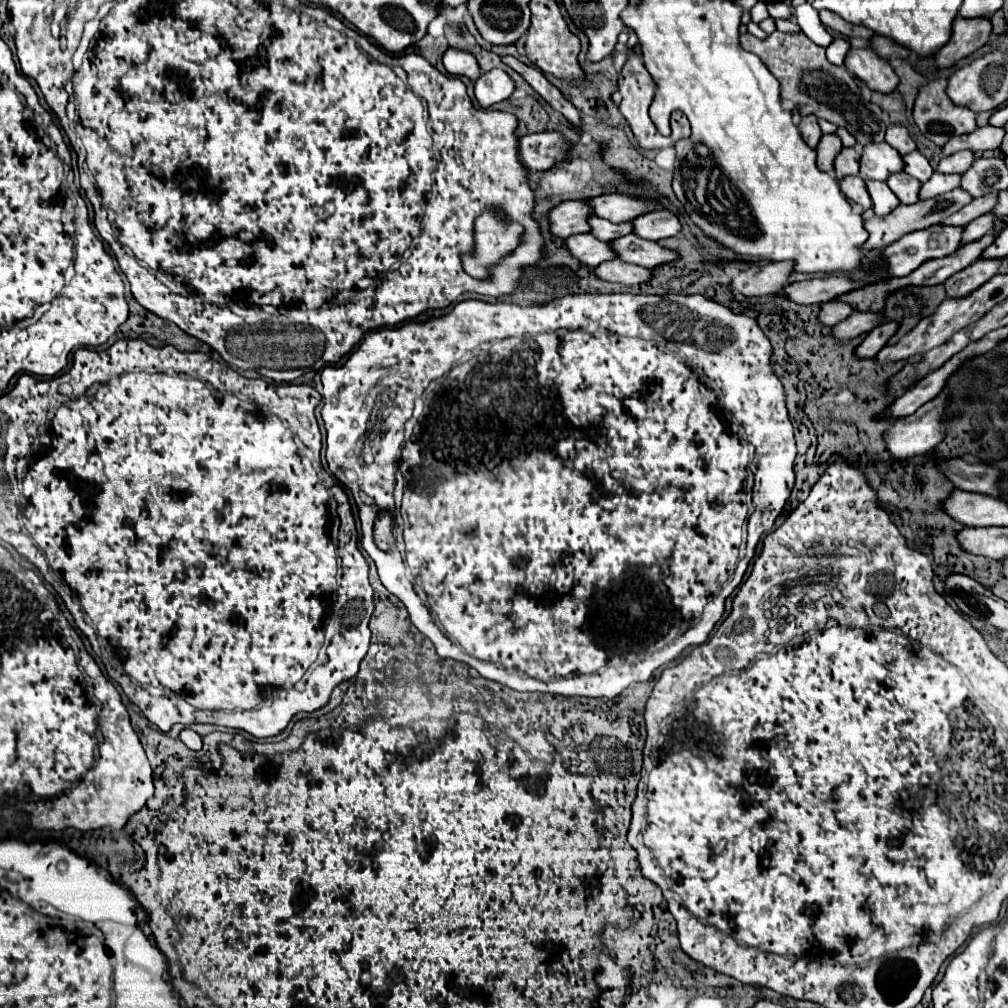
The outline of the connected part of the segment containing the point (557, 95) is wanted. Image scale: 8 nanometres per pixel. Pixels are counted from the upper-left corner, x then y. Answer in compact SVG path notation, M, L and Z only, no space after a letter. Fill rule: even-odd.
M505 56L503 62L505 62L507 66L511 66L515 72L519 72L519 74L529 82L529 86L531 86L553 110L561 112L561 114L569 120L571 126L581 128L581 112L545 78L545 74L543 74L539 68L527 66L525 62L521 62L521 60L513 58L513 56Z

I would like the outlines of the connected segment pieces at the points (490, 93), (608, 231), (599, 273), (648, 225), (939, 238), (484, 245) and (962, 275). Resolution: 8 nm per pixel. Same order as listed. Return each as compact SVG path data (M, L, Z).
M489 70L489 72L483 72L477 82L475 82L475 98L477 102L487 108L495 102L501 102L501 100L507 100L513 92L515 84L513 80L503 72L503 70Z
M591 216L589 220L589 226L591 226L591 234L597 238L597 240L613 240L613 238L619 238L619 236L625 236L631 232L631 224L629 222L623 222L623 224L611 224L603 218L597 218L597 216Z
M621 260L603 262L597 268L593 268L593 272L599 280L619 282L619 284L625 284L625 286L641 284L641 282L647 282L651 278L651 270L645 270L645 268L639 268L635 264L627 264L627 262L621 262Z
M655 210L655 212L641 214L641 216L633 218L631 224L633 224L635 236L639 236L643 240L653 240L653 242L675 236L681 230L677 216L671 214L669 210Z
M933 224L929 228L909 232L903 240L897 240L883 250L889 276L907 276L925 260L953 254L961 246L961 238L963 226L949 224Z
M487 210L475 220L475 254L463 258L463 268L473 278L487 278L487 268L519 244L523 228L519 224L505 224L503 216Z
M979 258L979 260L975 260L971 266L963 268L957 274L953 274L945 282L947 296L949 298L967 296L969 292L973 292L975 288L985 284L991 276L995 276L999 266L1001 266L1001 260L995 260L995 258Z

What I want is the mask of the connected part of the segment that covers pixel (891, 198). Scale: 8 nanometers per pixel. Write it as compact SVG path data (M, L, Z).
M867 180L867 190L873 200L873 210L877 216L889 216L891 210L895 210L901 202L899 198L889 190L885 182L869 182Z

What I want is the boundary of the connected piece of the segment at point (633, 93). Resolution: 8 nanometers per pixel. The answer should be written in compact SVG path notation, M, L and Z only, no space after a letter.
M635 54L629 56L629 60L625 62L625 66L623 66L621 74L619 74L619 92L621 92L621 96L623 96L621 106L619 106L619 112L625 116L627 124L629 124L631 130L633 130L633 136L635 136L635 140L639 142L641 148L645 148L645 150L669 148L674 146L678 140L690 136L690 124L683 113L680 115L680 121L671 121L672 132L670 136L661 136L661 134L657 132L657 128L655 128L655 124L651 122L649 112L647 112L649 106L651 106L651 102L653 102L653 96L655 96L655 80L653 80L651 74L647 72L643 60L641 60L639 56L635 56Z

